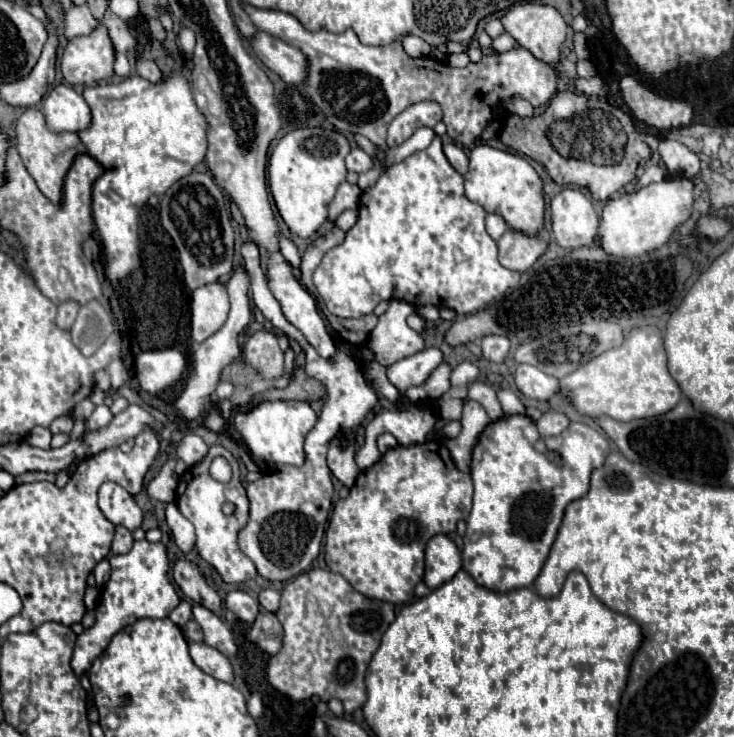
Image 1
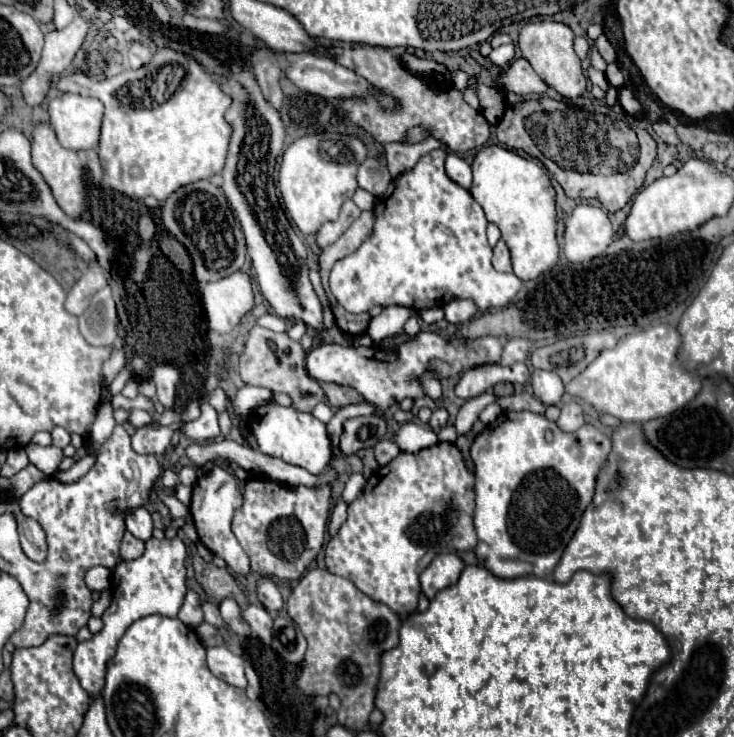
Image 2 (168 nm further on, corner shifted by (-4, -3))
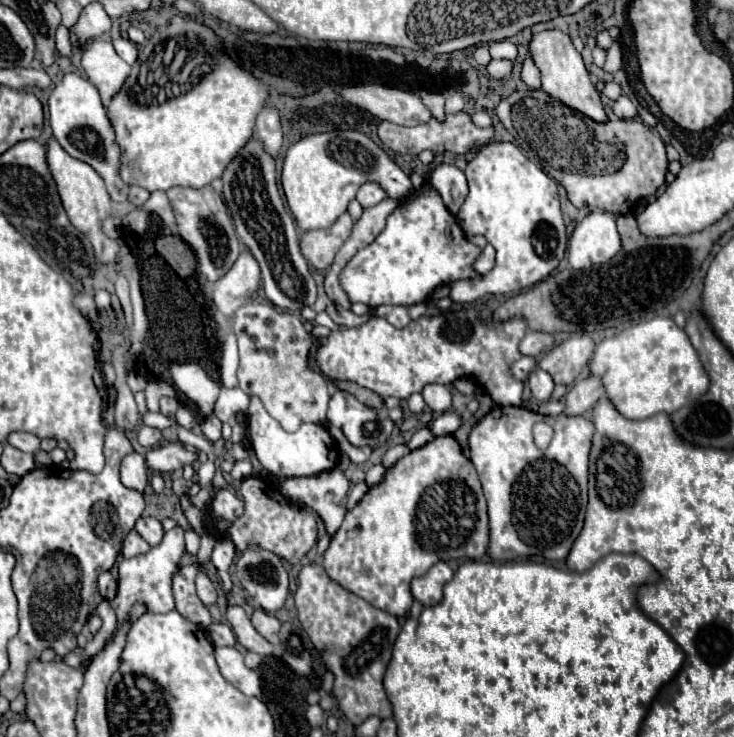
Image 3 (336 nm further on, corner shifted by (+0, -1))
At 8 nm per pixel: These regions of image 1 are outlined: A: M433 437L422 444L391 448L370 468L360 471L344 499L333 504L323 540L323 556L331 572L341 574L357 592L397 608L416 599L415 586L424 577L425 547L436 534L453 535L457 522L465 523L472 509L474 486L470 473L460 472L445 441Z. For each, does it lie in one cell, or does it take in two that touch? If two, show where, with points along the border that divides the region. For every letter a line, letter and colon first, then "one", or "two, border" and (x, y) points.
A: one

